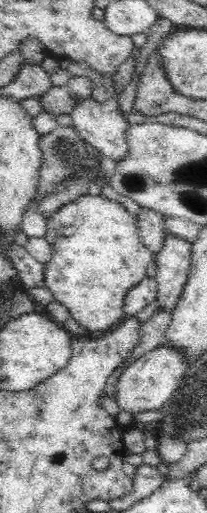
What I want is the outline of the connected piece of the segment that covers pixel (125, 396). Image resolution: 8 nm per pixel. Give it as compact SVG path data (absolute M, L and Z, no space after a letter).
M164 345L134 359L124 367L124 370L121 370L115 384L115 393L112 394L118 404L119 412L131 412L135 415L139 412L161 409L177 391L180 381L184 378L184 370L189 364L189 360L184 357L182 351L170 349Z

